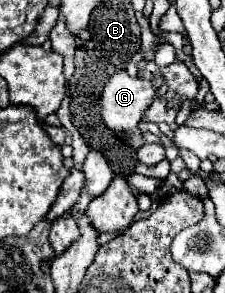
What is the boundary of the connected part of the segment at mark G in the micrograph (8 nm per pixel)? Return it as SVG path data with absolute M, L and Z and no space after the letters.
M117 67L117 71L103 87L97 103L103 123L113 131L135 129L141 121L143 109L147 109L153 95L155 87L151 85L151 81L131 77L125 69Z

